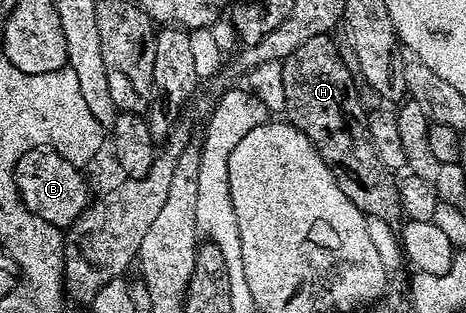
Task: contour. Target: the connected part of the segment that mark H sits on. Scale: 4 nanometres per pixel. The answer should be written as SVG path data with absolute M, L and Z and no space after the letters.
M324 33L316 35L308 39L308 43L300 43L300 47L296 47L296 51L292 51L292 55L288 55L282 62L285 116L289 124L296 126L314 144L320 159L324 159L324 163L332 171L340 191L344 191L344 195L348 195L348 199L356 203L359 211L367 217L384 219L390 229L397 230L404 221L399 178L388 167L384 167L384 163L380 163L380 155L376 155L376 147L370 138L367 110L360 103L352 75L348 67L344 67L344 59L340 59L338 41L332 38L333 36Z

